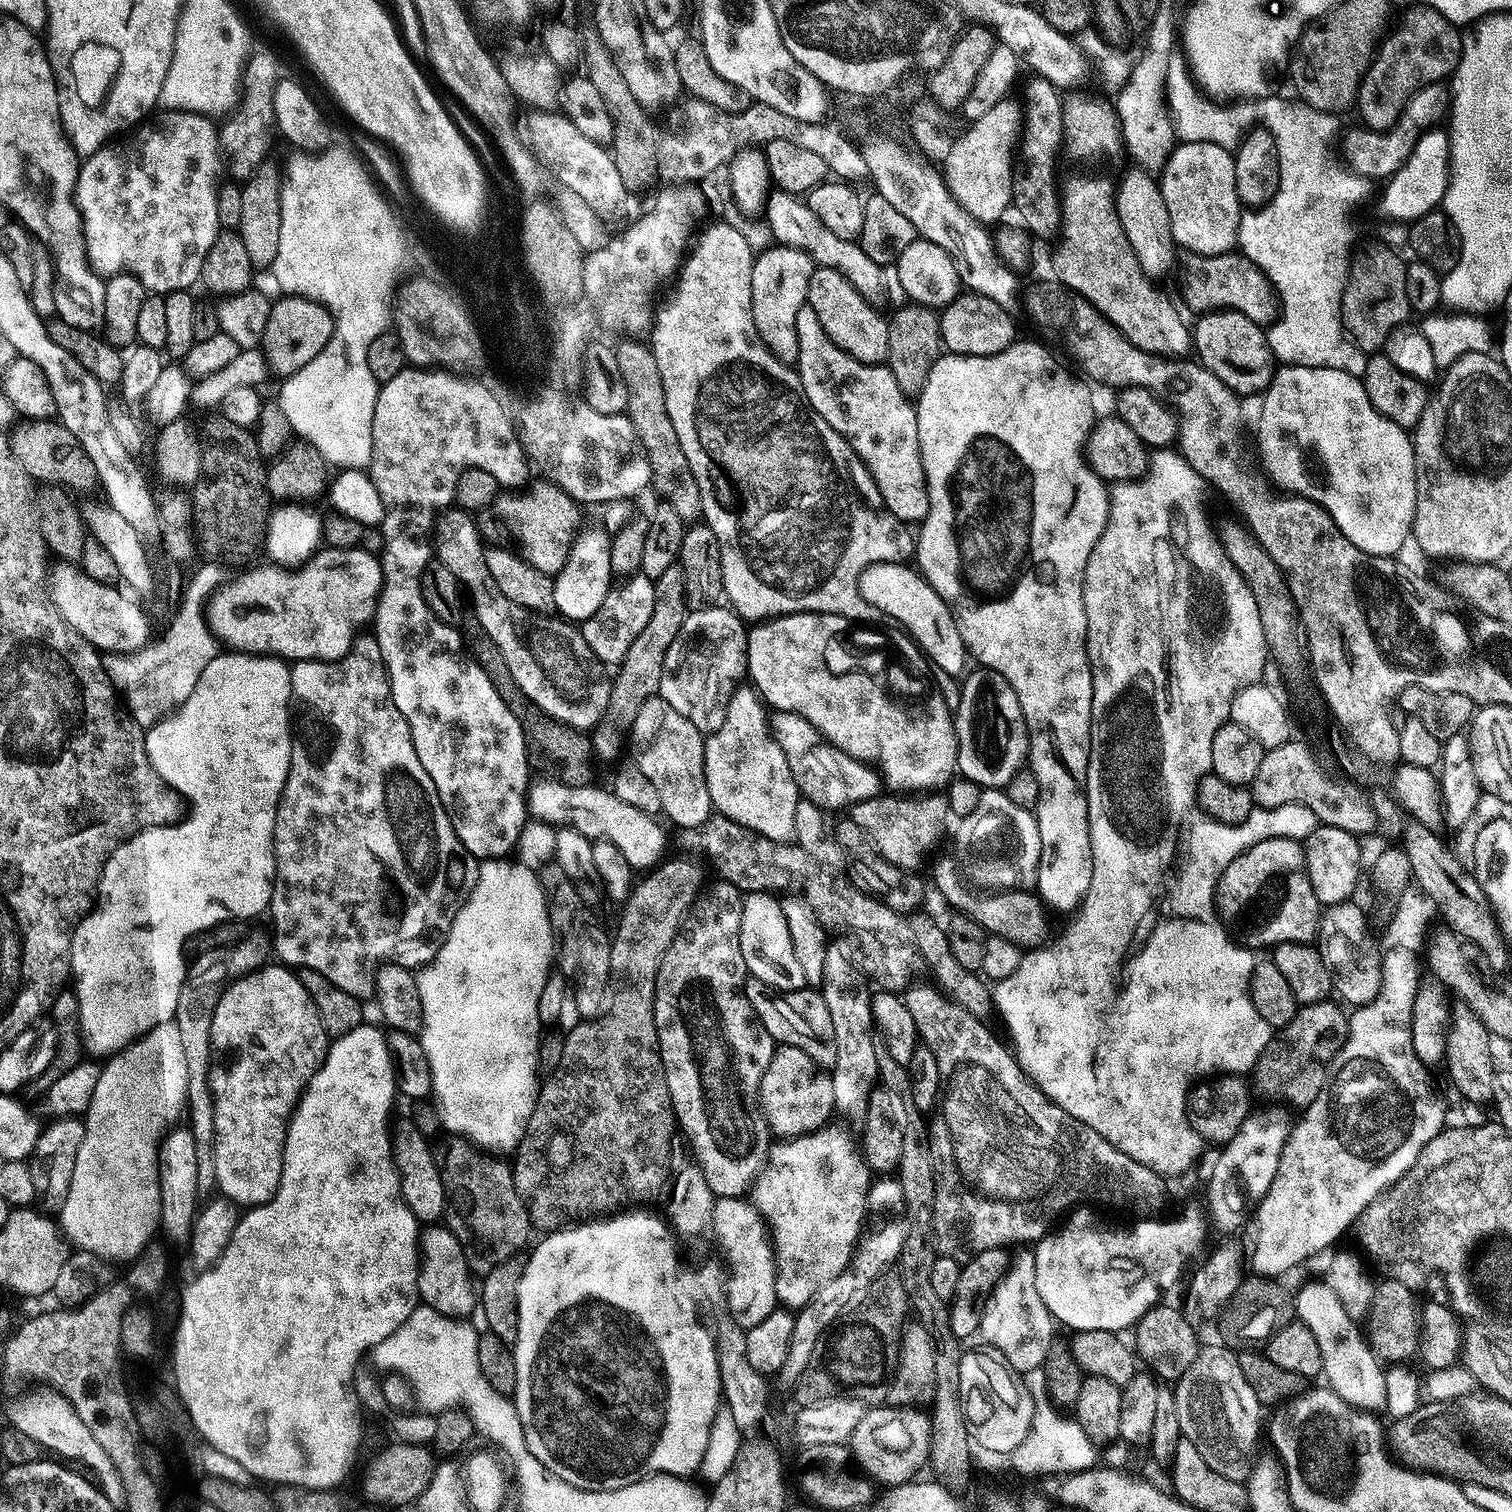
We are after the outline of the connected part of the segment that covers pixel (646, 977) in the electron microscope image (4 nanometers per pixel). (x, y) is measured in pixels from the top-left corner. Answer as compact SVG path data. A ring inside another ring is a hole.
M680 858L680 860L668 860L655 865L654 870L647 873L645 880L640 880L636 884L636 889L628 896L628 905L624 908L624 913L620 916L620 925L616 928L616 938L611 941L610 966L611 979L614 981L613 1004L608 1012L602 1013L596 1019L581 1019L580 1024L576 1024L568 1032L568 1037L564 1040L564 1049L560 1052L560 1065L552 1072L549 1080L545 1079L540 1085L540 1095L536 1098L536 1109L532 1112L532 1117L528 1123L528 1131L520 1140L520 1147L514 1153L514 1159L510 1167L514 1186L522 1198L522 1202L528 1211L528 1223L533 1229L541 1228L541 1233L547 1234L555 1232L561 1228L575 1225L577 1222L588 1222L593 1218L604 1218L609 1214L619 1213L629 1206L652 1206L656 1199L669 1187L670 1179L668 1175L672 1172L672 1143L678 1136L678 1117L672 1109L672 1091L666 1086L664 1077L664 1064L660 1061L660 1043L656 1033L656 1023L654 1022L654 998L656 997L656 975L660 969L662 958L666 950L672 944L672 939L680 931L682 925L678 923L678 914L686 914L691 908L697 896L694 890L702 890L705 883L701 873L702 868L699 863L690 866L690 858Z

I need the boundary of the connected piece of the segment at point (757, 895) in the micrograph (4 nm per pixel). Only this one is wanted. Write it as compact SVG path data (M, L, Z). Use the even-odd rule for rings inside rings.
M749 892L745 895L740 945L742 958L755 979L779 988L781 992L798 990L809 983L806 970L798 958L790 936L784 905L773 893Z

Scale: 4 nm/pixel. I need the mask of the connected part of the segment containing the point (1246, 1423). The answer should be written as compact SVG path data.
M1215 1343L1209 1348L1201 1347L1192 1364L1184 1368L1175 1381L1178 1423L1182 1436L1194 1442L1211 1470L1224 1478L1244 1482L1258 1460L1256 1443L1260 1440L1262 1402L1242 1370L1239 1355L1231 1347Z

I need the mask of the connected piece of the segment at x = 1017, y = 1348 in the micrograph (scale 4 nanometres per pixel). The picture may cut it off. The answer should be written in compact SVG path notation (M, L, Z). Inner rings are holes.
M1035 1255L1020 1256L1017 1260L1015 1257L1014 1263L983 1305L979 1318L979 1331L988 1332L989 1342L996 1344L995 1351L1013 1373L1023 1374L1035 1368L1043 1368L1054 1339L1054 1321L1042 1302L1042 1294L1038 1294Z

